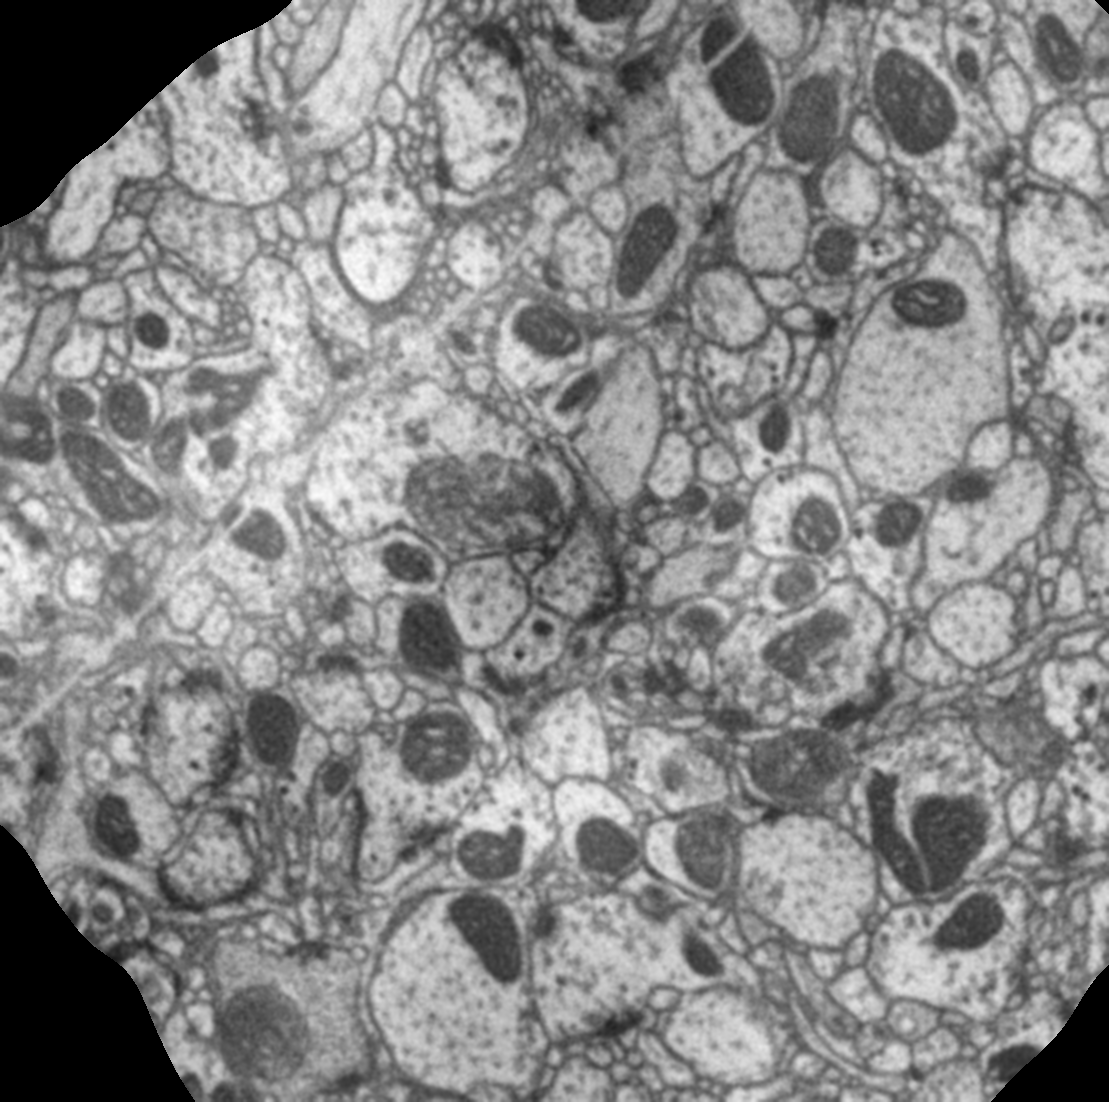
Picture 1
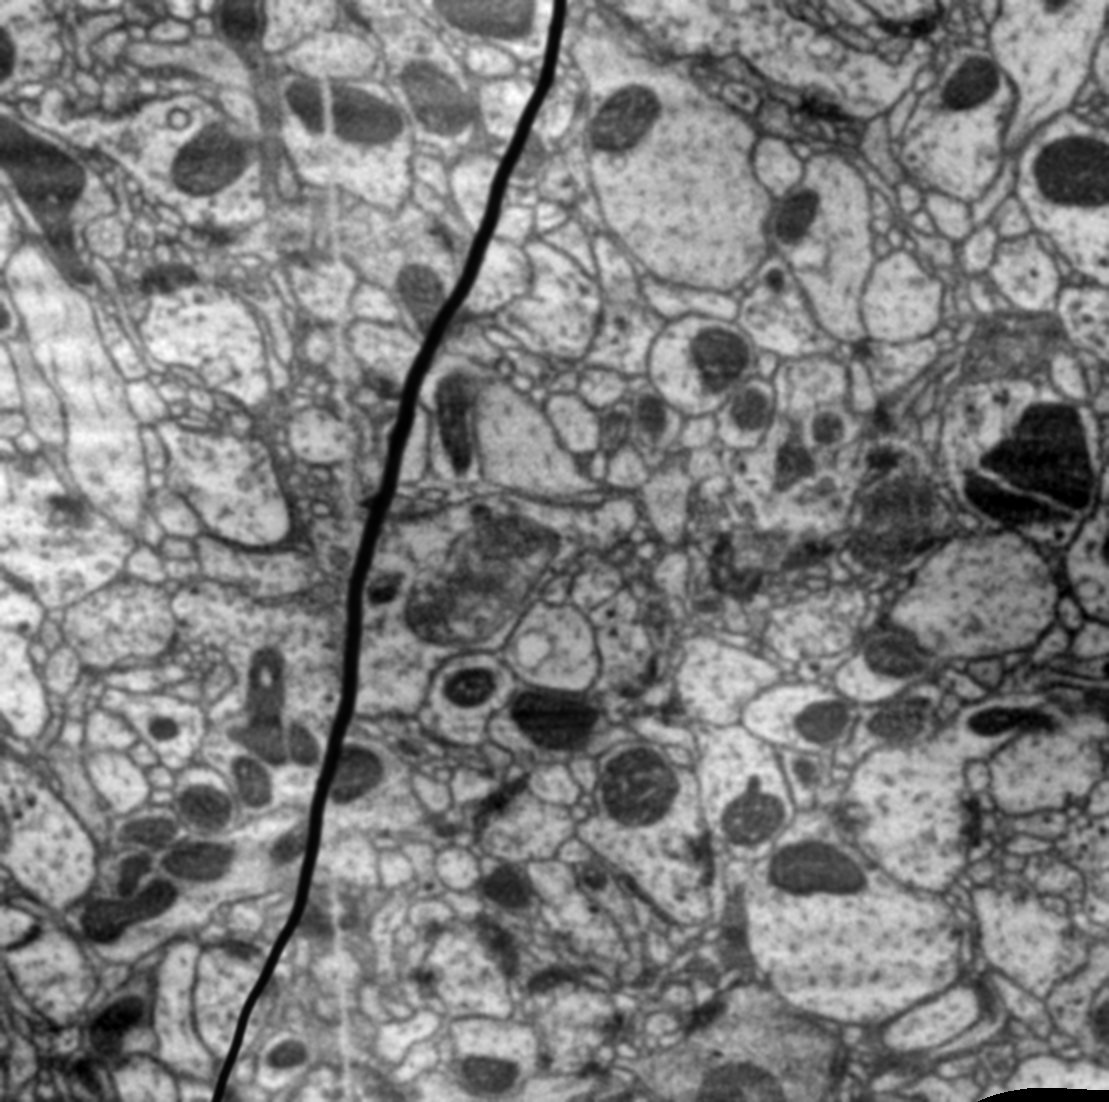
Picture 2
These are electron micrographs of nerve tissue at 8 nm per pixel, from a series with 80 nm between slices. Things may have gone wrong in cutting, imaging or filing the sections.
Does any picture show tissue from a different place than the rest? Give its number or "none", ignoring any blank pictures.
none

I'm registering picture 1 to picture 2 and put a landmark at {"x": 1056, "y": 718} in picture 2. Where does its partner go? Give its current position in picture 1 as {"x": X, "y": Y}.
{"x": 760, "y": 1014}

